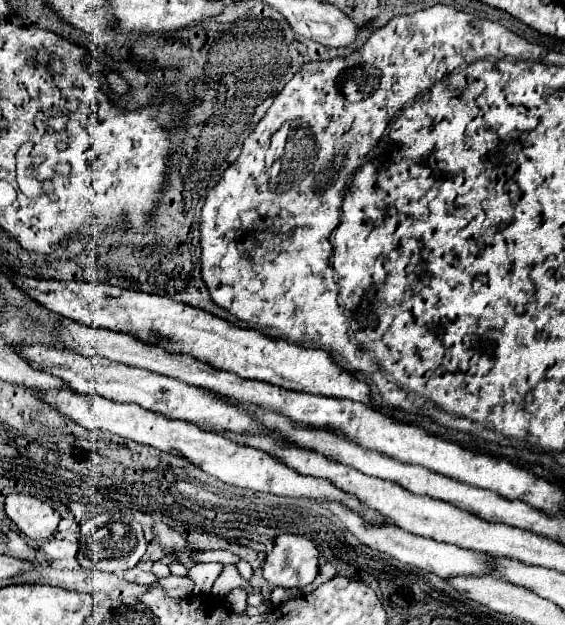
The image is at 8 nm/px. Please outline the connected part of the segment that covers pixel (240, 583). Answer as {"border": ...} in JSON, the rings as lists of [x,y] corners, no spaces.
{"border":[[[226,564],[224,570],[222,570],[222,574],[218,576],[216,584],[212,586],[212,592],[210,592],[210,594],[214,594],[214,596],[228,596],[228,592],[234,590],[234,588],[244,588],[246,592],[258,592],[258,590],[260,590],[260,588],[254,588],[254,590],[252,590],[252,588],[248,586],[248,580],[244,580],[244,578],[238,574],[238,570],[236,570],[234,564]]]}

